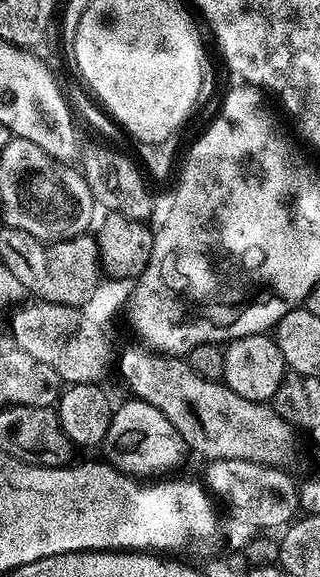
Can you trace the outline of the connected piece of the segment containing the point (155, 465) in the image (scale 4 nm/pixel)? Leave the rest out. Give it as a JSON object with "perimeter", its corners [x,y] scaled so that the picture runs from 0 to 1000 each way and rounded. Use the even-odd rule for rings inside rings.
{"perimeter":[[[403,692],[344,718],[338,754],[325,754],[313,773],[316,790],[347,806],[409,823],[500,823],[513,813],[531,813],[588,790],[588,780],[563,747],[513,726],[475,698]]]}

